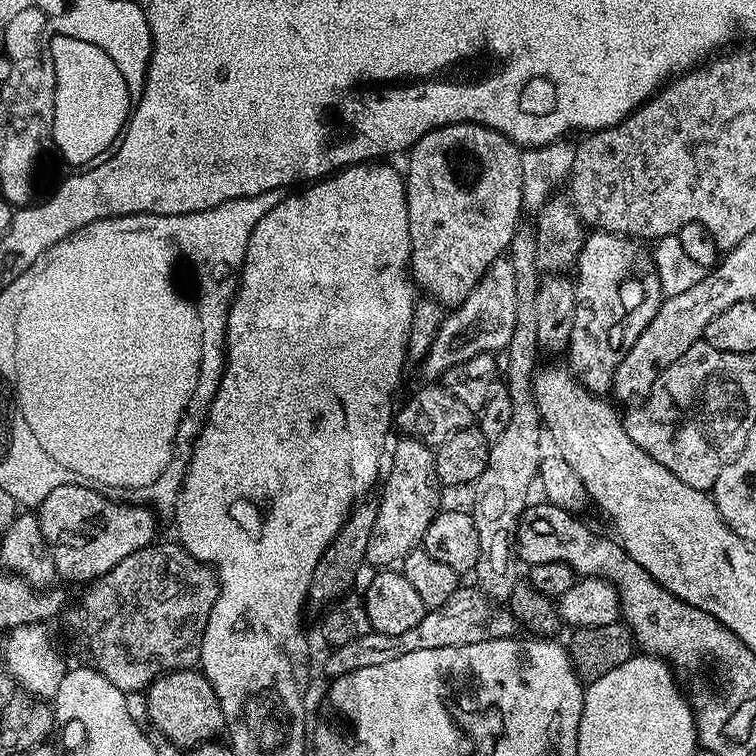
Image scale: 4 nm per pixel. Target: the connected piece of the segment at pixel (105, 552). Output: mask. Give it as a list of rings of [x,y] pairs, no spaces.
[[[73,484],[50,490],[38,505],[42,538],[54,558],[57,577],[85,582],[96,581],[128,554],[153,543],[157,539],[155,514],[143,504],[117,502],[92,488]]]

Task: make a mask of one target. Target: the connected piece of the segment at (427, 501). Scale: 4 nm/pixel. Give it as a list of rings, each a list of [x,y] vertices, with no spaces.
[[[409,438],[410,440],[400,440],[396,444],[396,449],[391,449],[390,452],[390,460],[392,456],[392,465],[387,465],[386,475],[383,477],[382,485],[384,484],[384,489],[380,492],[380,500],[378,499],[378,503],[376,504],[376,517],[374,518],[374,530],[370,530],[370,542],[366,546],[366,550],[364,551],[364,559],[370,565],[373,564],[373,569],[376,570],[384,570],[389,566],[395,565],[392,564],[395,562],[403,561],[404,556],[406,554],[410,554],[414,551],[415,548],[421,547],[424,535],[426,534],[426,530],[430,526],[430,522],[433,518],[436,517],[436,513],[441,511],[442,504],[440,504],[440,491],[442,491],[442,485],[440,479],[438,478],[438,474],[436,473],[436,454],[435,451],[431,447],[428,447],[423,440],[419,438]]]

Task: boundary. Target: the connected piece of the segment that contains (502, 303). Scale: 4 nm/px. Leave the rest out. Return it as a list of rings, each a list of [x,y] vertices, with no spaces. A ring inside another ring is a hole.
[[[501,258],[489,266],[486,274],[482,274],[478,286],[470,290],[465,300],[445,315],[426,357],[426,365],[433,377],[441,377],[449,368],[462,365],[476,355],[496,354],[499,348],[500,351],[507,349],[514,334],[516,313],[514,266],[511,259]]]

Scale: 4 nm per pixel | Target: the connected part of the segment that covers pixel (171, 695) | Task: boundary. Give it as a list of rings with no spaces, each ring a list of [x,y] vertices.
[[[182,668],[157,676],[146,689],[148,695],[148,716],[152,724],[172,744],[181,750],[197,748],[200,744],[215,741],[225,731],[224,711],[214,694],[214,686],[203,672]]]

